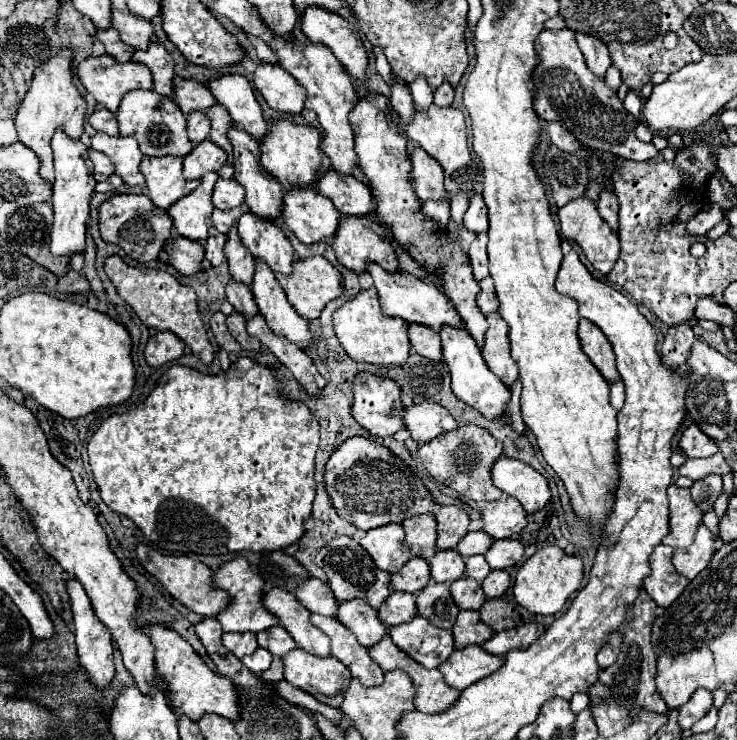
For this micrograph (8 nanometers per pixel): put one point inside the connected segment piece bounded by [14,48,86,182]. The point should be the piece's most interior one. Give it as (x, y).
(52, 102)

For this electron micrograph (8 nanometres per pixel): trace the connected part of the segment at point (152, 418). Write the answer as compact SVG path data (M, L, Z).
M240 358L234 366L230 366L228 372L218 376L202 374L194 368L174 364L170 366L156 388L150 392L150 396L134 410L110 416L102 422L102 426L92 434L88 446L88 458L92 466L94 480L98 484L102 500L108 504L110 510L128 516L146 536L148 542L156 544L160 550L172 552L172 554L228 554L228 552L274 552L282 550L294 542L298 542L304 534L304 522L312 514L312 502L316 496L316 484L314 484L314 454L318 450L318 424L314 416L308 412L308 408L300 402L292 402L280 396L278 392L278 380L274 372L262 364L256 364L250 358Z

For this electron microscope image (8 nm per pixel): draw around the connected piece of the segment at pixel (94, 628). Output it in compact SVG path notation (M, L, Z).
M70 580L68 582L68 594L70 594L70 602L72 602L72 614L74 614L74 634L76 634L76 646L78 646L78 660L80 666L86 670L90 682L98 688L104 690L110 682L112 676L116 674L114 668L114 658L112 658L112 634L108 632L108 628L96 618L92 604L82 588L82 584L78 580Z

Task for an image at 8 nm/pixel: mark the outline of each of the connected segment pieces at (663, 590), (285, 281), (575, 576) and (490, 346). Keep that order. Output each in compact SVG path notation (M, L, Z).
M658 546L652 552L652 572L644 580L646 592L660 608L672 606L672 602L676 602L676 598L690 584L688 578L676 572L672 564L673 553L674 549L671 546Z
M312 256L306 260L298 260L292 264L292 274L276 274L276 280L280 282L282 290L286 292L290 304L296 308L296 312L300 316L304 316L306 320L314 320L320 316L322 308L338 298L342 294L342 274L324 258L320 256Z
M548 546L532 554L522 564L522 568L516 574L512 592L516 602L526 610L530 610L532 614L550 616L550 614L558 614L564 608L566 600L580 588L582 578L584 578L584 564L578 556L568 556L558 546Z
M492 312L486 316L488 318L488 332L486 332L486 344L482 350L482 356L488 364L488 368L502 378L504 384L512 384L518 378L516 372L516 362L510 356L510 344L508 344L508 326L500 318L498 312Z

